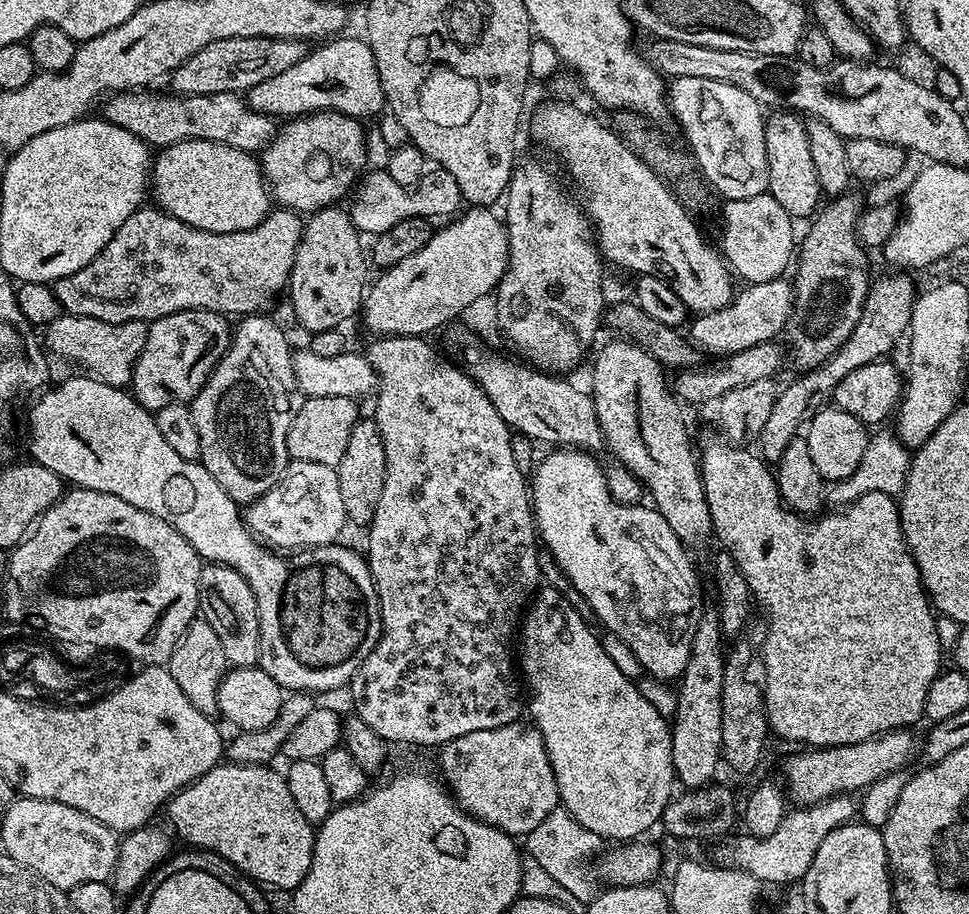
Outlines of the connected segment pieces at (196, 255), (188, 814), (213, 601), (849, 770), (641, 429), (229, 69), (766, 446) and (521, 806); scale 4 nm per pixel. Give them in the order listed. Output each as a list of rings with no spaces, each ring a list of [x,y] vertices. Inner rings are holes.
[[[141,206],[136,209],[134,214],[130,214],[130,218],[126,218],[126,222],[122,222],[122,226],[118,226],[114,238],[110,238],[110,242],[106,242],[104,249],[89,264],[82,266],[82,270],[55,281],[56,297],[61,309],[67,315],[89,316],[90,318],[98,318],[102,322],[114,322],[117,324],[118,322],[134,322],[135,320],[151,322],[162,318],[166,314],[178,314],[182,310],[198,310],[201,308],[202,310],[227,314],[229,317],[243,318],[267,313],[269,311],[267,308],[275,302],[276,295],[280,291],[283,293],[287,289],[288,280],[292,276],[292,267],[296,261],[296,251],[300,246],[300,239],[304,236],[305,221],[302,219],[301,213],[280,206],[277,207],[277,212],[276,209],[269,211],[268,216],[262,222],[258,222],[258,226],[254,226],[250,230],[242,230],[241,232],[207,232],[201,228],[190,226],[178,218],[174,218],[169,212],[161,212],[159,207],[148,207]]]
[[[221,762],[206,774],[202,774],[202,778],[198,778],[193,784],[188,785],[187,788],[176,793],[176,795],[168,801],[166,813],[168,812],[168,820],[172,823],[173,829],[171,828],[171,831],[175,833],[177,837],[180,835],[181,838],[188,843],[185,845],[195,846],[200,850],[222,854],[222,858],[226,858],[230,861],[235,868],[247,872],[253,880],[268,888],[286,888],[294,890],[304,881],[306,874],[312,868],[312,855],[314,854],[316,834],[314,826],[310,822],[306,822],[306,817],[299,812],[297,804],[294,803],[294,798],[290,795],[290,786],[286,786],[283,775],[281,775],[279,771],[276,773],[274,769],[275,767],[262,764],[234,764],[231,762]]]
[[[205,563],[200,570],[200,611],[199,615],[214,631],[226,650],[226,658],[232,668],[254,668],[260,662],[260,619],[258,602],[250,582],[225,564]]]
[[[893,730],[857,744],[839,744],[833,748],[797,751],[800,753],[790,757],[784,764],[782,784],[786,789],[787,799],[796,806],[817,804],[835,796],[859,793],[878,782],[878,778],[904,772],[912,760],[912,755],[915,752],[917,755],[918,752],[918,740],[916,744],[912,734],[908,730]]]
[[[612,338],[612,341],[595,353],[596,361],[592,364],[592,388],[590,395],[594,410],[598,414],[600,432],[604,435],[604,444],[609,448],[619,463],[629,470],[652,495],[651,503],[657,512],[666,518],[670,530],[679,538],[685,549],[704,548],[708,539],[713,539],[712,519],[704,493],[704,479],[700,476],[697,453],[692,452],[692,440],[688,437],[688,428],[684,425],[684,416],[680,413],[681,401],[670,387],[666,369],[660,361],[634,340]]]
[[[222,38],[212,40],[202,50],[190,54],[170,73],[171,91],[177,96],[197,96],[198,94],[226,94],[234,92],[246,94],[258,82],[282,74],[289,66],[302,62],[310,51],[309,45],[302,40],[286,38]]]
[[[896,270],[893,276],[884,276],[871,281],[868,297],[862,308],[862,318],[858,318],[858,326],[854,326],[854,334],[846,338],[846,342],[826,363],[819,368],[807,369],[797,380],[781,387],[776,394],[774,410],[770,410],[770,418],[766,418],[766,426],[762,426],[762,434],[758,441],[759,455],[768,462],[779,462],[782,450],[797,439],[796,432],[805,427],[812,417],[829,403],[832,391],[850,374],[850,370],[858,370],[858,366],[866,366],[875,360],[883,360],[888,351],[905,339],[911,322],[912,306],[917,300],[918,289],[912,285],[911,275]]]
[[[531,722],[507,724],[494,730],[474,730],[474,734],[454,738],[449,744],[443,745],[439,752],[439,775],[461,810],[475,820],[486,822],[513,838],[526,837],[528,832],[534,830],[560,804],[558,782],[546,754],[546,742]]]

